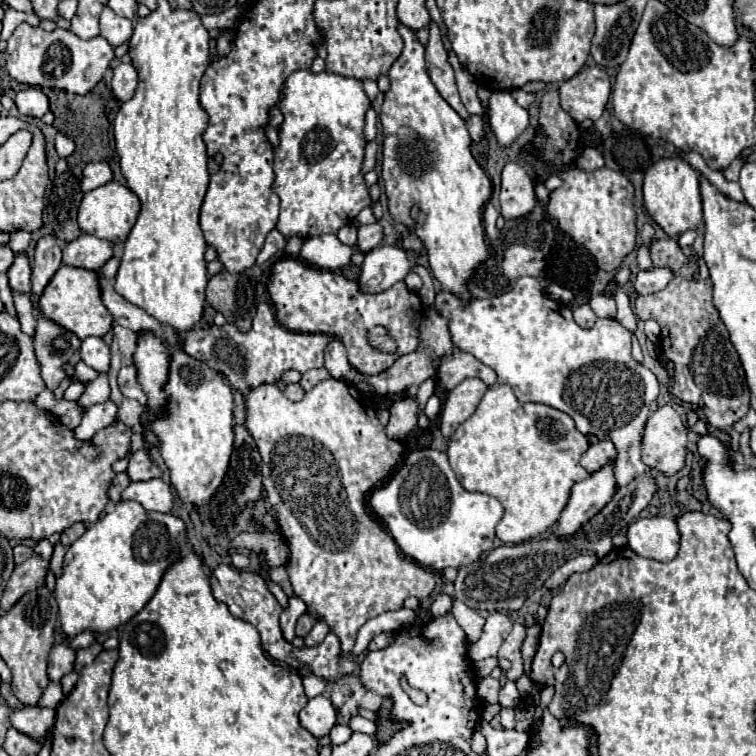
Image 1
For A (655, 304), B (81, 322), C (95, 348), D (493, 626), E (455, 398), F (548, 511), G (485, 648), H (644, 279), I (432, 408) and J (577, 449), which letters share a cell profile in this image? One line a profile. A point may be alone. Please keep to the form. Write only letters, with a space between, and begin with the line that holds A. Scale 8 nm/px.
A
B
C
D G
E
F J
H
I

